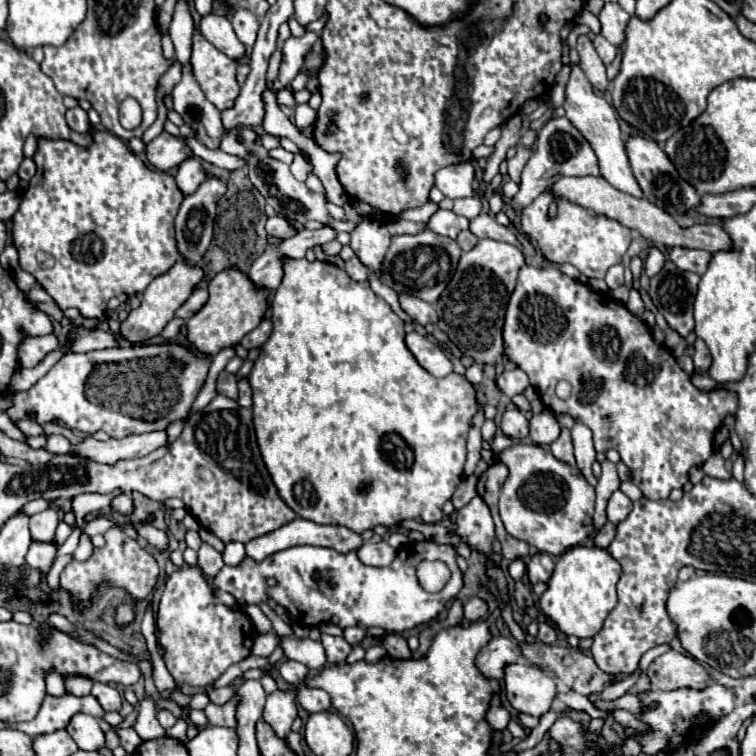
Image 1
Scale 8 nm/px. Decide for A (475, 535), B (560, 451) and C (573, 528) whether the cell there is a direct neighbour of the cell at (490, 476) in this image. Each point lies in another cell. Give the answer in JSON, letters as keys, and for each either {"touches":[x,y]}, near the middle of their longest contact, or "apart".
{"A":{"touches":[487,506]},"B":"apart","C":{"touches":[499,493]}}

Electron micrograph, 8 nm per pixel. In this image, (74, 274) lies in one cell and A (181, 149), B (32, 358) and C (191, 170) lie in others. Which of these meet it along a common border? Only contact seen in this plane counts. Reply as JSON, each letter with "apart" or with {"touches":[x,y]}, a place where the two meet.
{"A":{"touches":[153,167]},"B":"apart","C":{"touches":[178,186]}}

